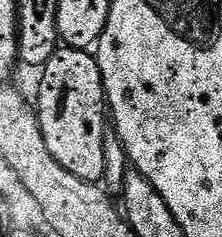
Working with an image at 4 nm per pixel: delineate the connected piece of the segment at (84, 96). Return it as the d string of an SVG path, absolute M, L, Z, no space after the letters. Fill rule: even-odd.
M63 46L43 65L41 75L37 115L49 154L53 154L69 174L77 174L77 178L90 184L99 184L105 174L105 130L109 126L109 109L98 59L90 51Z

